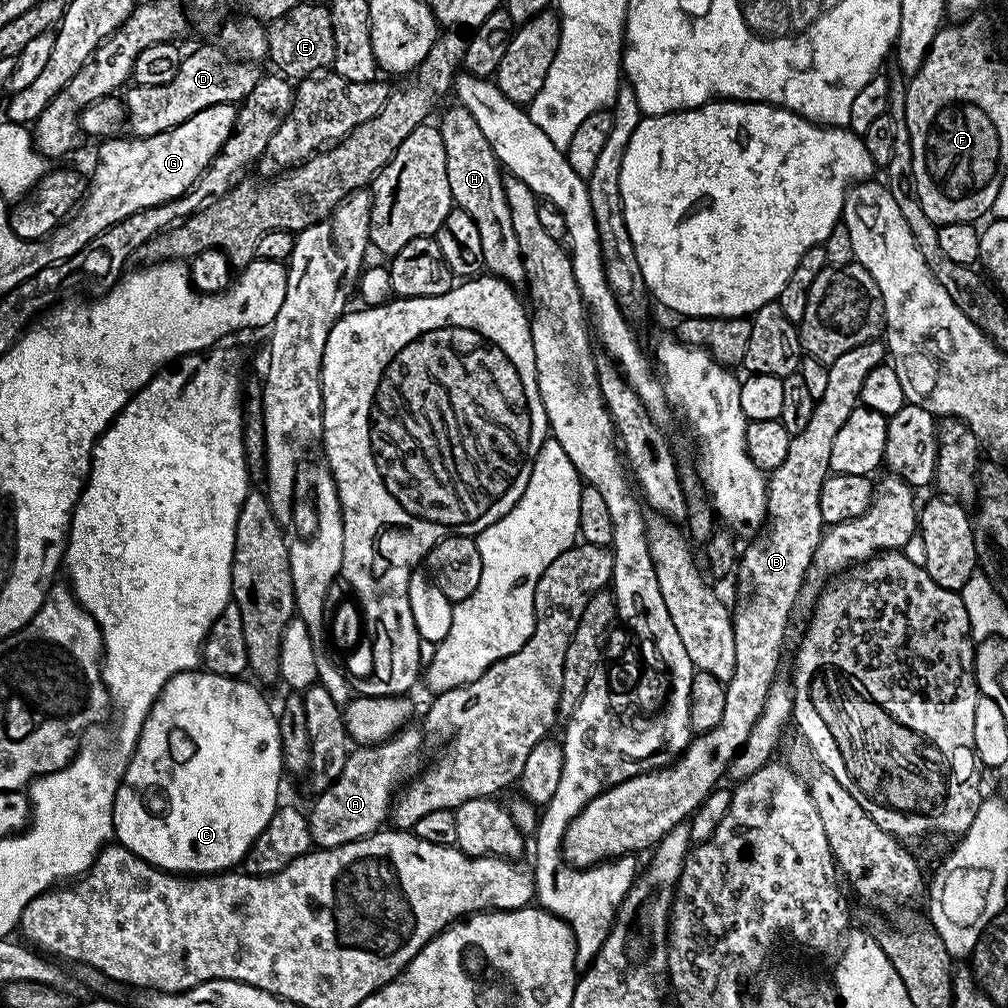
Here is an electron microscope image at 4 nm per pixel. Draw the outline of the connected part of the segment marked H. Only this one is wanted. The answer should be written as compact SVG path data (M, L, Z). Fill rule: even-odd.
M452 106L438 120L438 127L442 134L442 146L446 146L446 178L450 178L452 202L460 212L469 215L477 226L484 268L499 280L506 280L513 286L523 285L522 250L518 250L518 238L514 234L514 222L510 219L510 206L506 202L504 176L494 150L490 150L490 142L486 142L470 110L459 106Z

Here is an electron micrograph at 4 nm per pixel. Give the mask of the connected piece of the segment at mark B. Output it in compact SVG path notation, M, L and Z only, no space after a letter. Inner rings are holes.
M877 338L870 342L862 342L862 346L854 346L828 367L827 387L822 398L816 400L814 414L810 414L810 422L806 427L793 436L790 450L778 466L768 476L768 515L762 531L748 549L741 551L738 556L738 577L744 583L744 597L736 604L736 609L730 612L734 626L734 674L725 683L726 706L722 709L722 718L714 730L693 735L688 741L688 747L672 761L671 764L650 772L643 772L621 784L607 788L598 798L594 798L570 822L566 828L562 850L564 860L573 868L593 868L604 860L614 860L617 856L640 854L640 851L651 849L674 826L685 823L695 812L698 805L712 793L712 789L721 783L720 778L729 769L737 753L743 748L746 738L754 722L762 712L762 706L768 697L768 690L777 679L776 670L780 666L780 647L784 644L784 635L788 632L788 615L792 607L797 607L800 599L800 587L808 573L810 562L814 558L814 550L818 550L820 537L826 531L822 518L822 510L818 507L818 494L822 490L822 482L830 475L830 450L834 447L834 438L838 430L846 426L846 418L860 404L862 382L870 370L885 363L886 345L883 339Z

